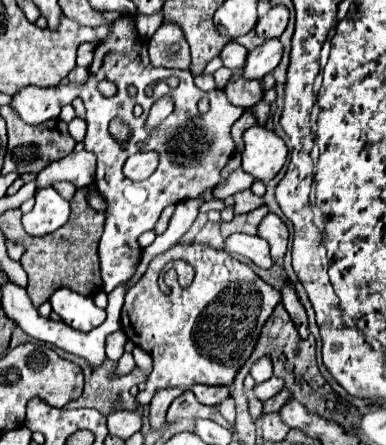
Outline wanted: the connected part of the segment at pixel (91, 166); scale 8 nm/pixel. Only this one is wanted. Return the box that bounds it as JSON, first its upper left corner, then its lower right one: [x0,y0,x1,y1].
[37,152,97,190]

